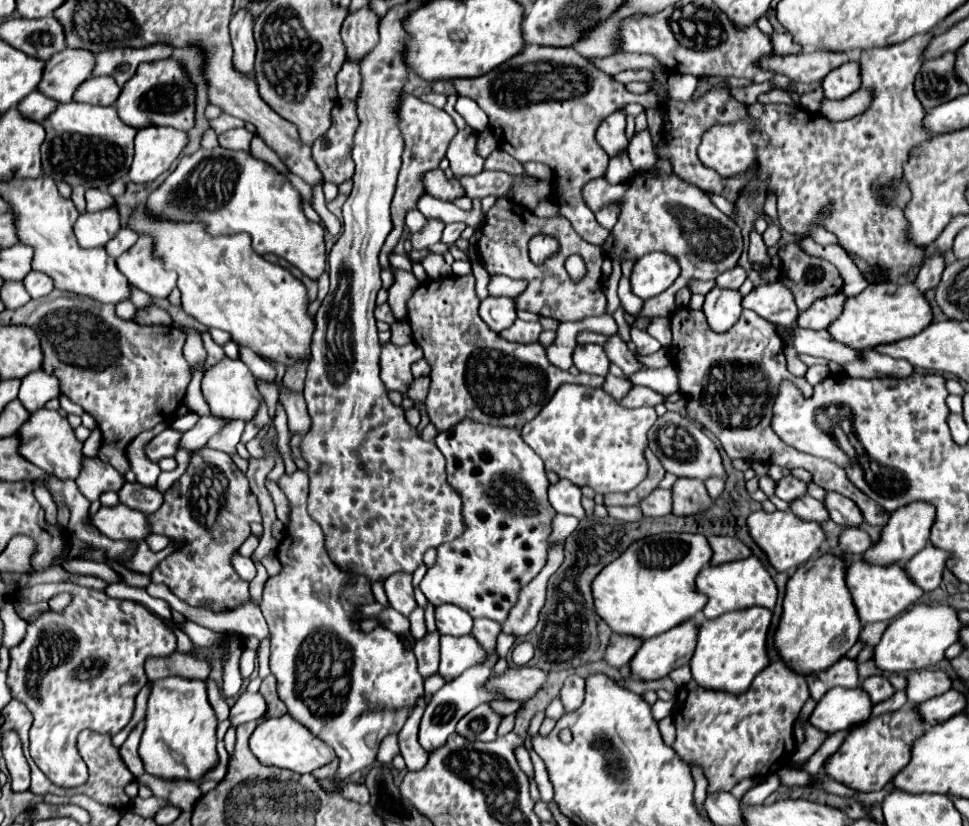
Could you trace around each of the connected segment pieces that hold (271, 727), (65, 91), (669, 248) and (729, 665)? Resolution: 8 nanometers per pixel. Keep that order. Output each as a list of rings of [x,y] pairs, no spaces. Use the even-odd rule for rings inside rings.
[[[288,714],[280,718],[262,720],[256,726],[254,734],[250,736],[250,750],[256,756],[256,760],[260,760],[260,764],[288,768],[296,774],[312,774],[316,768],[322,768],[336,758],[336,754],[332,752],[332,748],[328,748],[328,744],[318,740],[306,726],[302,726]]]
[[[66,48],[46,62],[38,90],[56,102],[70,102],[78,84],[90,78],[92,68],[92,52]]]
[[[654,172],[636,174],[630,182],[612,186],[606,180],[592,180],[584,186],[584,200],[596,212],[608,202],[622,200],[622,212],[614,226],[614,250],[612,258],[638,260],[650,252],[666,252],[680,262],[682,274],[668,288],[668,292],[644,300],[642,310],[634,318],[644,316],[672,316],[674,312],[674,294],[686,286],[690,278],[710,280],[718,274],[734,268],[742,254],[742,232],[738,224],[720,212],[710,198],[696,186],[672,176],[656,176]]]
[[[746,608],[746,612],[728,612],[728,616],[720,616],[720,620],[704,620],[698,626],[698,646],[690,660],[692,678],[712,690],[746,692],[754,676],[770,664],[766,644],[770,622],[772,612],[768,612],[768,608]]]

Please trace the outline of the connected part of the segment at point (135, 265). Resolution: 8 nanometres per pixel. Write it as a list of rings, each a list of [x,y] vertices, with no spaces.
[[[140,236],[138,242],[126,250],[118,260],[118,270],[126,276],[128,284],[146,292],[152,298],[168,298],[168,294],[176,288],[176,272],[166,272],[150,252],[152,240],[148,236]]]

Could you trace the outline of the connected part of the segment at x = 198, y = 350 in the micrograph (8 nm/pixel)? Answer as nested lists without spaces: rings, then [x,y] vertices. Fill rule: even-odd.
[[[180,326],[180,328],[188,334],[188,340],[186,340],[186,346],[183,348],[183,354],[184,358],[188,358],[188,364],[190,364],[191,372],[193,372],[196,364],[200,364],[200,362],[206,360],[206,350],[204,350],[202,338],[194,330],[186,330],[184,326]]]

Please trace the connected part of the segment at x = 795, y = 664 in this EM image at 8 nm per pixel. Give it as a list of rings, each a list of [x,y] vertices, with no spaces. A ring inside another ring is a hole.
[[[816,554],[796,568],[786,584],[784,612],[776,630],[776,648],[792,670],[800,674],[820,672],[836,664],[856,644],[862,624],[844,582],[846,562],[836,554]]]

